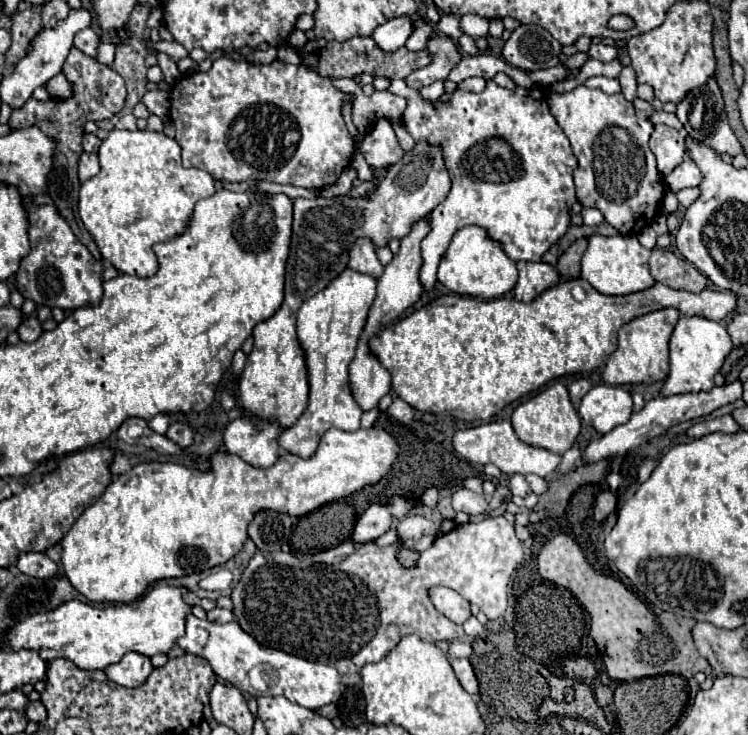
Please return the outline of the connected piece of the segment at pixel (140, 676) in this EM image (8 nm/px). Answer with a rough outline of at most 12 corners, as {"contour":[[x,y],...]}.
{"contour":[[127,653],[105,675],[121,687],[139,687],[153,665],[141,653]]}

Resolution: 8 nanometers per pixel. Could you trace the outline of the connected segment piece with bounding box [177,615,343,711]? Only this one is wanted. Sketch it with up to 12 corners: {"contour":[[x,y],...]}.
{"contour":[[189,615],[177,645],[253,697],[315,711],[337,669],[257,645],[237,621]]}

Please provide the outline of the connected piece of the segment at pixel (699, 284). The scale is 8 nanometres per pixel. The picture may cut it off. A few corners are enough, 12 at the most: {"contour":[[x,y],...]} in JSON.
{"contour":[[653,249],[655,281],[699,293],[705,275],[671,249]]}

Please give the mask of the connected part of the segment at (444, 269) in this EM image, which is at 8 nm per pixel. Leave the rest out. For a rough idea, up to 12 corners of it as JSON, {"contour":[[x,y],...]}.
{"contour":[[463,227],[437,279],[455,293],[495,299],[517,267],[485,229]]}

